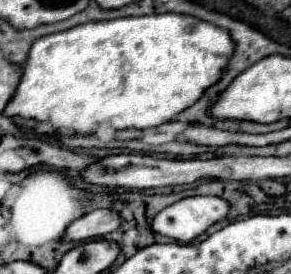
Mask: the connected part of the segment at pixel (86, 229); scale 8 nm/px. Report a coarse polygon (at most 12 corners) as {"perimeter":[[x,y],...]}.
{"perimeter":[[94,210],[74,220],[62,240],[82,242],[120,226],[112,210]]}

